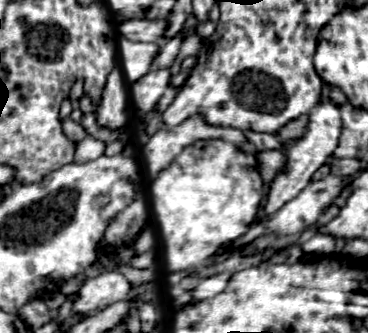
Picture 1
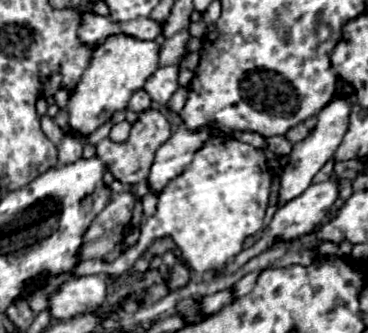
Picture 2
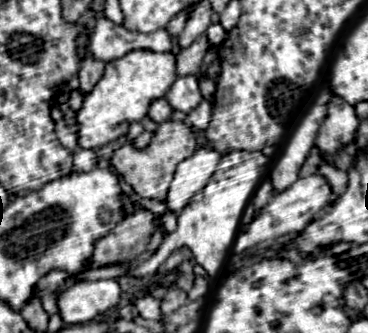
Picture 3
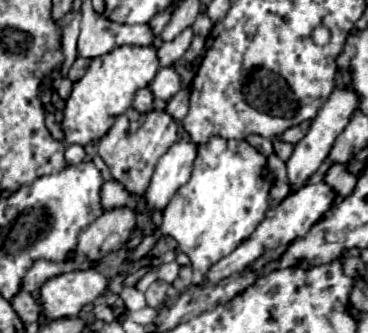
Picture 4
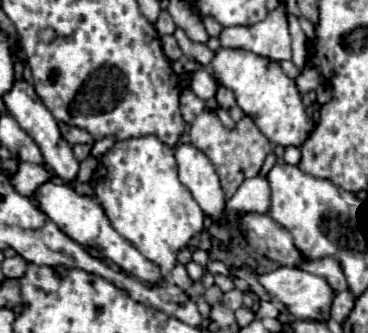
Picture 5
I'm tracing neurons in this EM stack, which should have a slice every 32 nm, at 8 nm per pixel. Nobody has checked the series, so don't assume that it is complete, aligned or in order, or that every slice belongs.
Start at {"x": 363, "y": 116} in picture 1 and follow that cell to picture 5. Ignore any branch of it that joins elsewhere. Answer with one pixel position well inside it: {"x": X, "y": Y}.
{"x": 19, "y": 144}

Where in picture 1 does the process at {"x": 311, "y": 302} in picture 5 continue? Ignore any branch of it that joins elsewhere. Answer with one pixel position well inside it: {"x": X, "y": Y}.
{"x": 98, "y": 293}

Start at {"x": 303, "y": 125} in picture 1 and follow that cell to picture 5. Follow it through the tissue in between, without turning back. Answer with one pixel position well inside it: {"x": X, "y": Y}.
{"x": 72, "y": 135}

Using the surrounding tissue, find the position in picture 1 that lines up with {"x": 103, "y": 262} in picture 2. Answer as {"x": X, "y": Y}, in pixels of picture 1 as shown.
{"x": 121, "y": 257}

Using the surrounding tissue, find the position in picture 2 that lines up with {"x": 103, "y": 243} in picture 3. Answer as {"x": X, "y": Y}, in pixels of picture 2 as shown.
{"x": 86, "y": 234}

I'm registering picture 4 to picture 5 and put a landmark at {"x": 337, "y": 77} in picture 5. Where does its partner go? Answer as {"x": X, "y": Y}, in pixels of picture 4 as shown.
{"x": 30, "y": 77}

